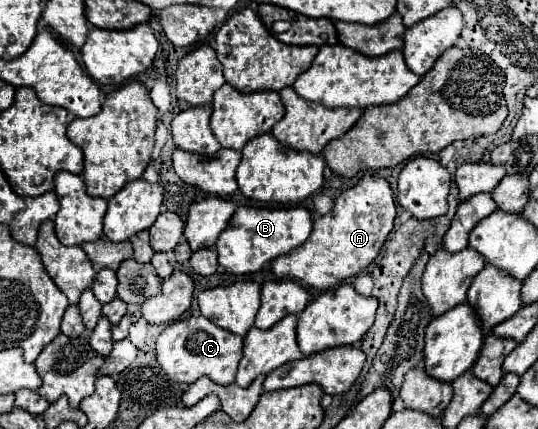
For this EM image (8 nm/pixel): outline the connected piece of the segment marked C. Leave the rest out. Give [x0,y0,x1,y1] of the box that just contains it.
[156,316,242,384]

